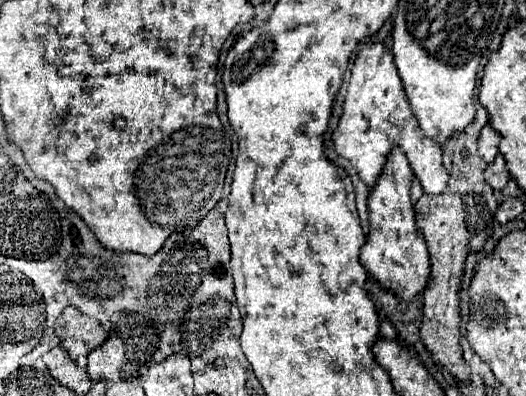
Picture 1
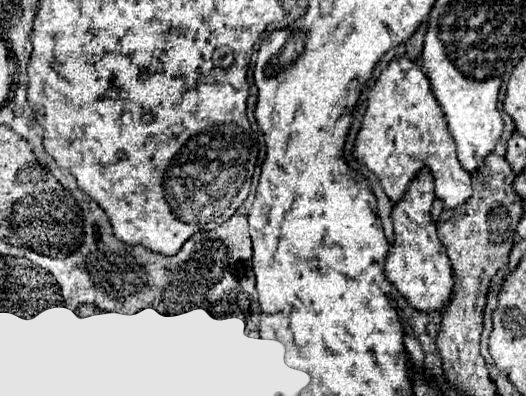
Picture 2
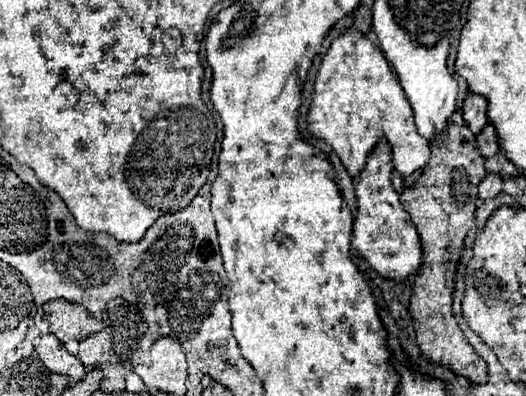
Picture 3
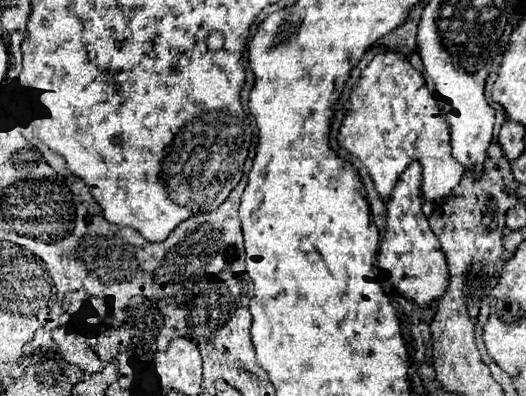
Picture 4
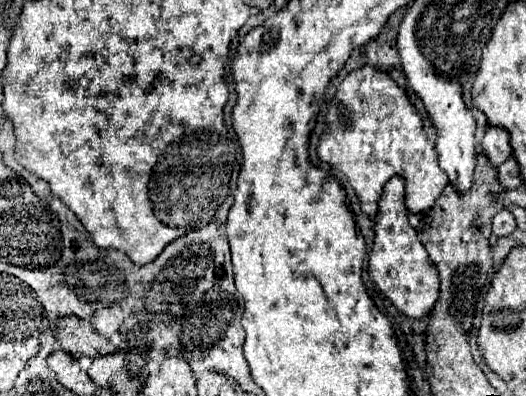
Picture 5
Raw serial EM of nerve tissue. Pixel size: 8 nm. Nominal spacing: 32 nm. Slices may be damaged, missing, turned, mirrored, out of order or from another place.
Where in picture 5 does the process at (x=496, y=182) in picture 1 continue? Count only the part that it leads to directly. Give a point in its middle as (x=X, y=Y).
(x=509, y=175)

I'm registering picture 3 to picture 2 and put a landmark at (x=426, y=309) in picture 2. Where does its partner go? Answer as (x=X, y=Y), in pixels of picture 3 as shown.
(x=395, y=275)

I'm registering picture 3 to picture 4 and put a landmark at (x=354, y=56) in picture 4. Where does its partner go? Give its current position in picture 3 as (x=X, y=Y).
(x=313, y=43)

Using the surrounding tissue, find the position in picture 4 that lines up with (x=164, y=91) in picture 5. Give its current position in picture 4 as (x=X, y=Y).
(x=184, y=71)

